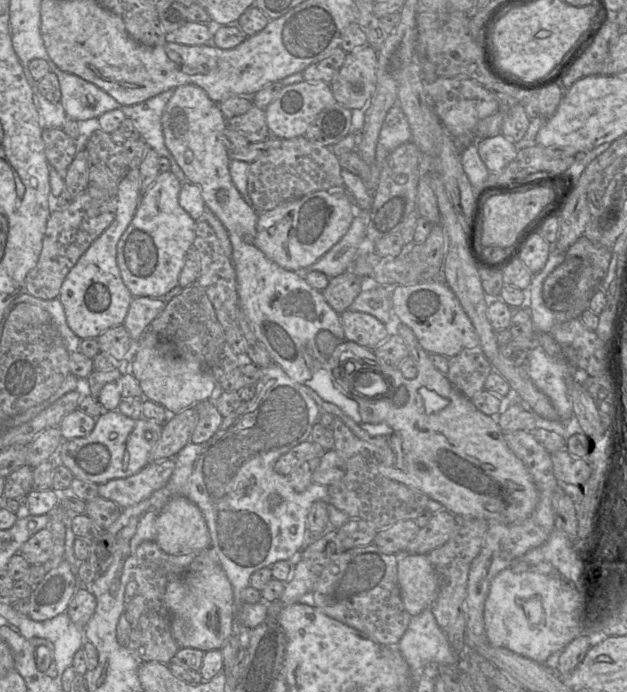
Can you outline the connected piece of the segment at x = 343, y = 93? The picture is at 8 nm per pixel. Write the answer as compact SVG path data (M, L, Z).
M368 44L353 52L347 53L339 73L330 83L335 100L351 110L366 108L375 91L377 64L378 51Z

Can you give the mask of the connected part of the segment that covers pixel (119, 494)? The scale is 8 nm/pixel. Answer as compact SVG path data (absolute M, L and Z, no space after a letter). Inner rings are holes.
M174 458L164 459L158 462L151 462L138 473L127 477L112 479L98 485L98 496L115 502L122 509L136 505L149 498L155 491L164 487L175 469Z

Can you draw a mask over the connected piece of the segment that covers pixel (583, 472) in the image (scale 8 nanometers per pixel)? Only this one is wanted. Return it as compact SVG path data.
M566 449L550 454L553 472L559 484L580 486L591 476L592 469L586 458L572 456Z

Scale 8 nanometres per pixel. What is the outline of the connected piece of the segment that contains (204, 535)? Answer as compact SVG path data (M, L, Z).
M183 496L169 500L155 523L155 542L165 553L186 555L211 547L206 520L193 502Z

